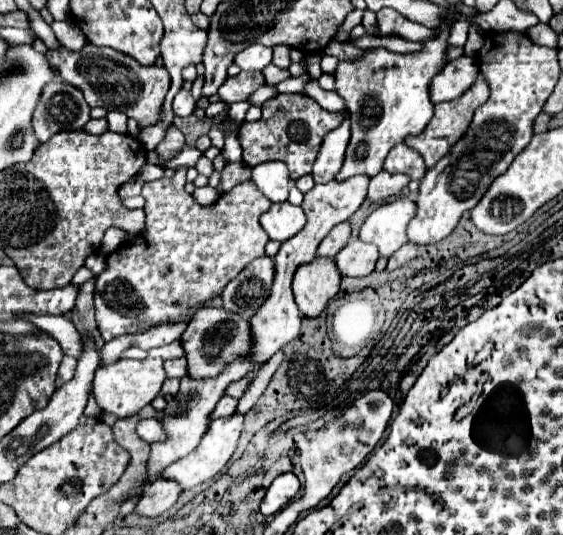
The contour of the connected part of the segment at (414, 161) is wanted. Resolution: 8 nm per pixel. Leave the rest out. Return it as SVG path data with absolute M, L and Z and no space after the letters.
M397 144L385 160L385 170L401 172L401 174L411 176L413 180L421 180L427 172L427 166L417 150L409 148L405 144Z

